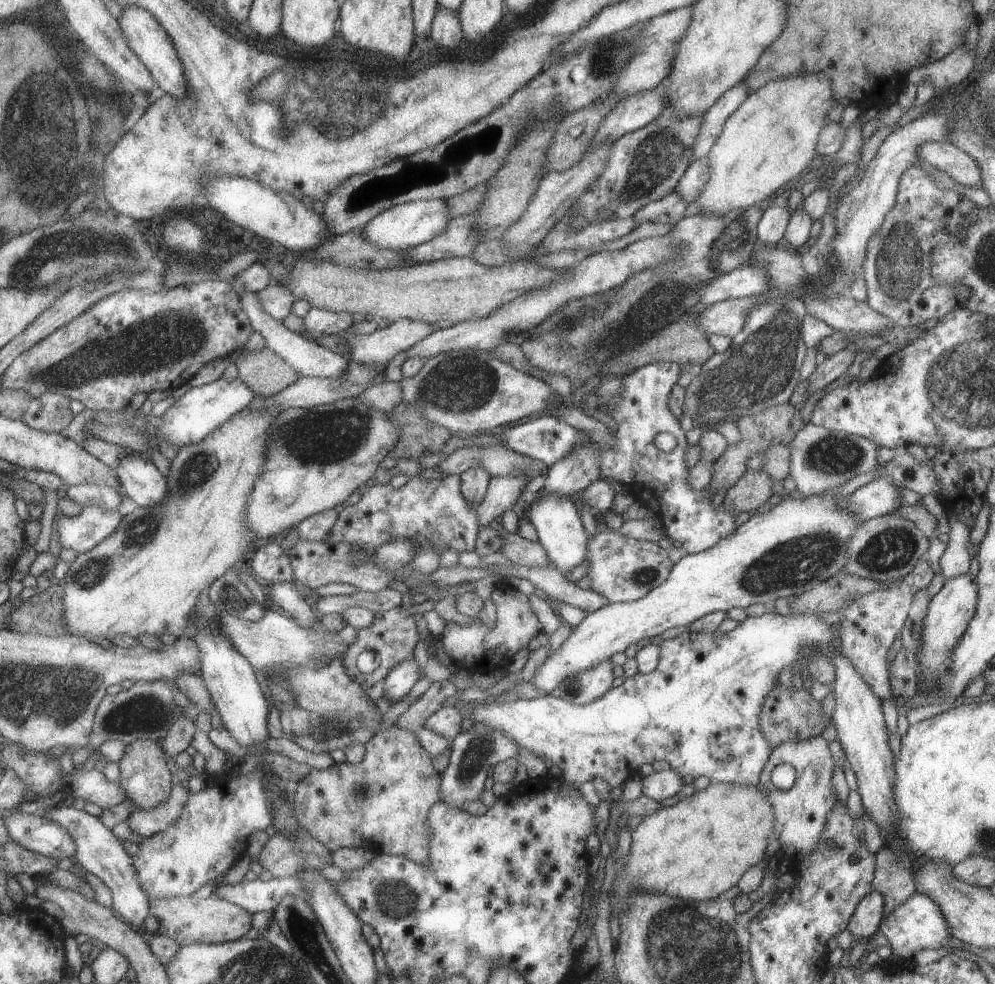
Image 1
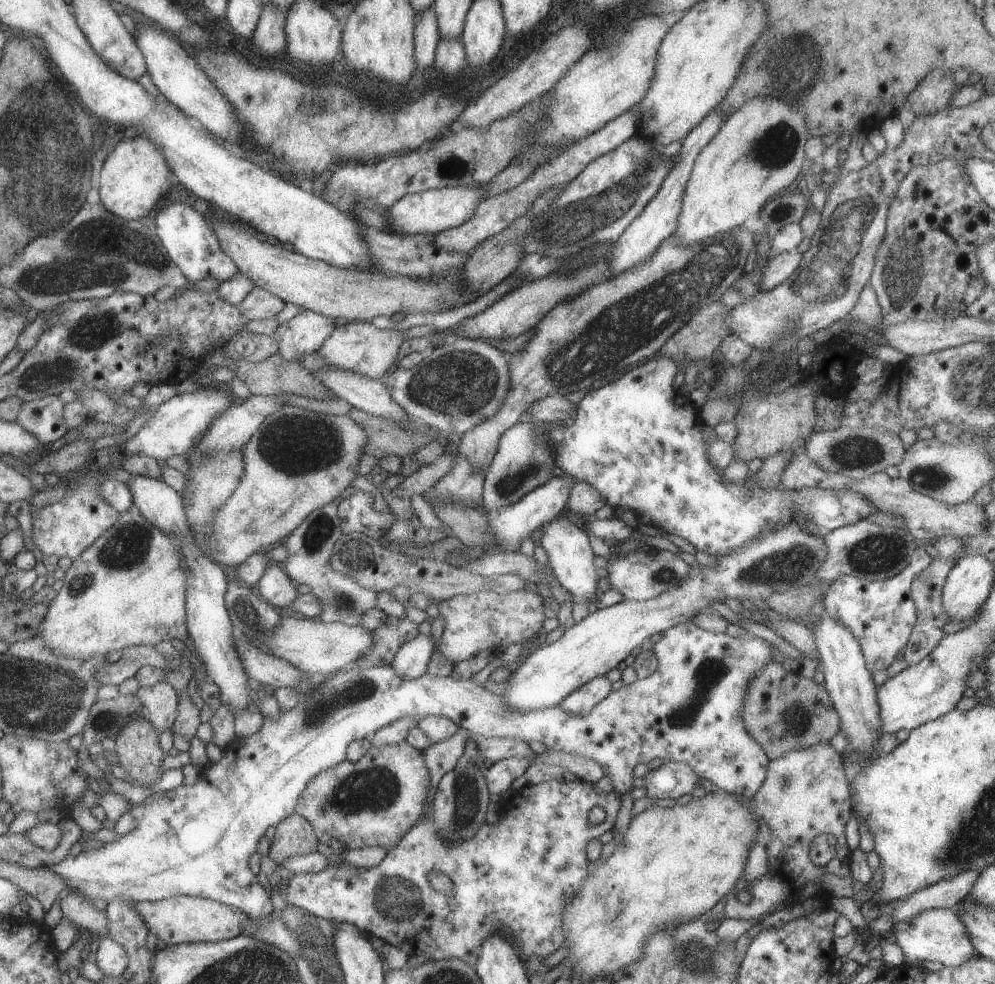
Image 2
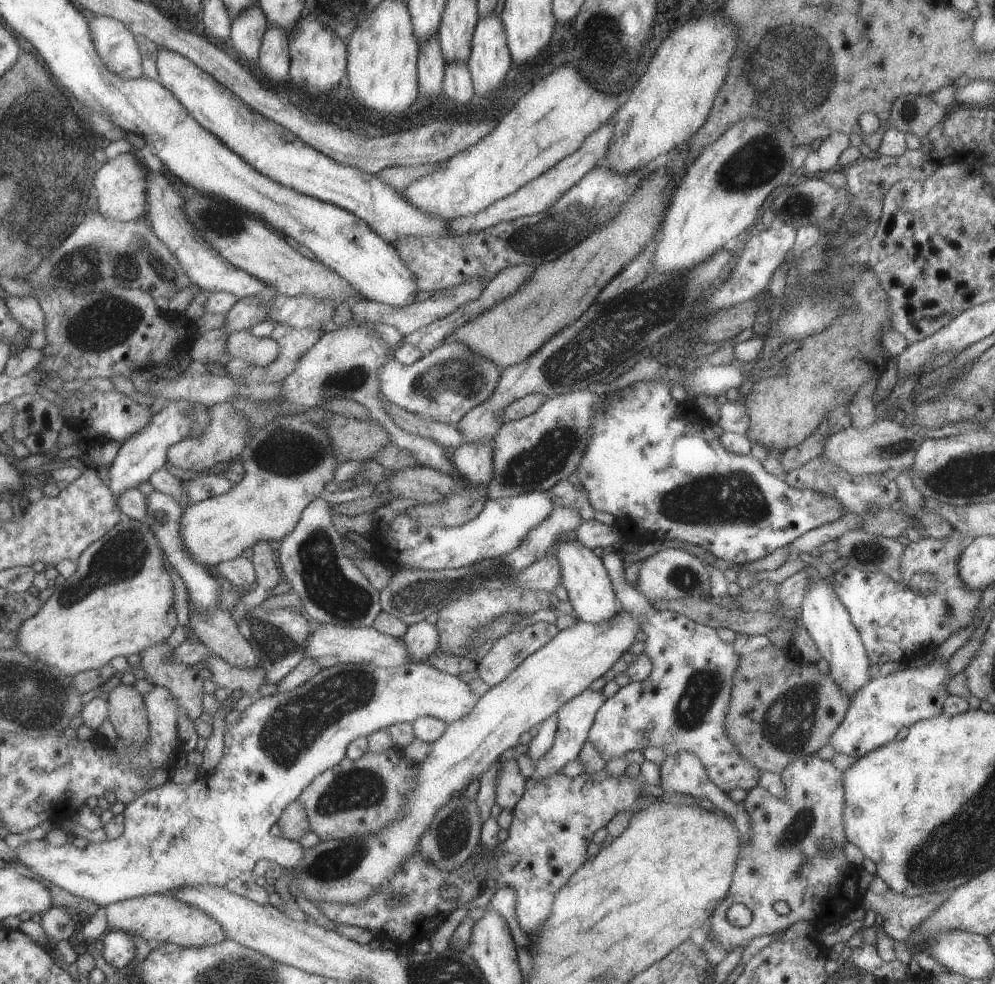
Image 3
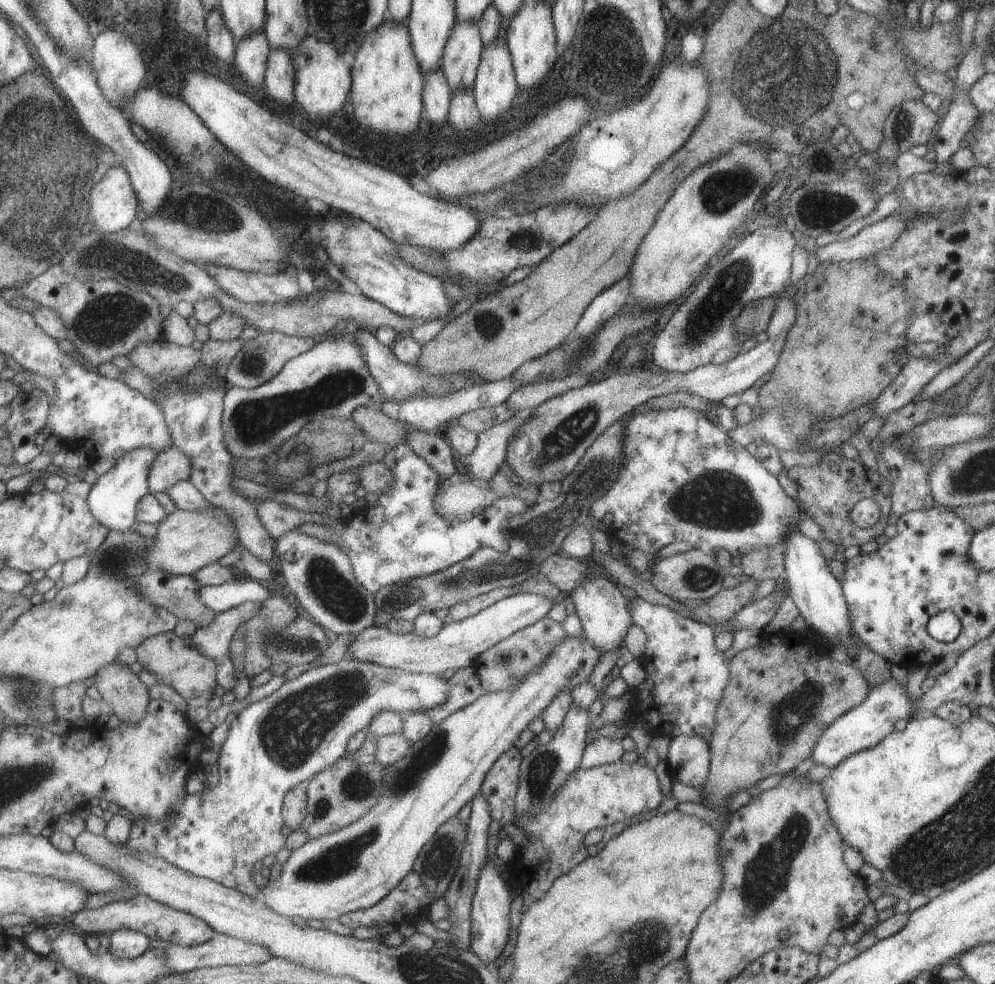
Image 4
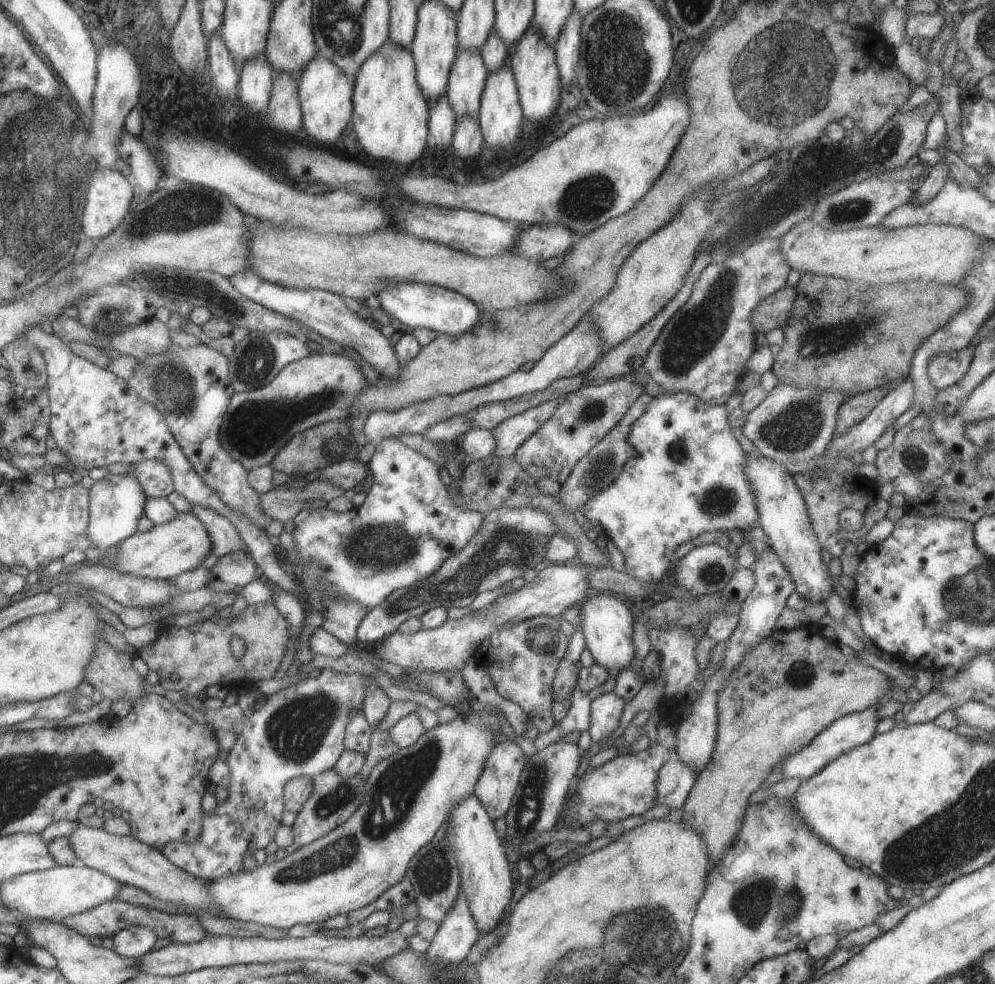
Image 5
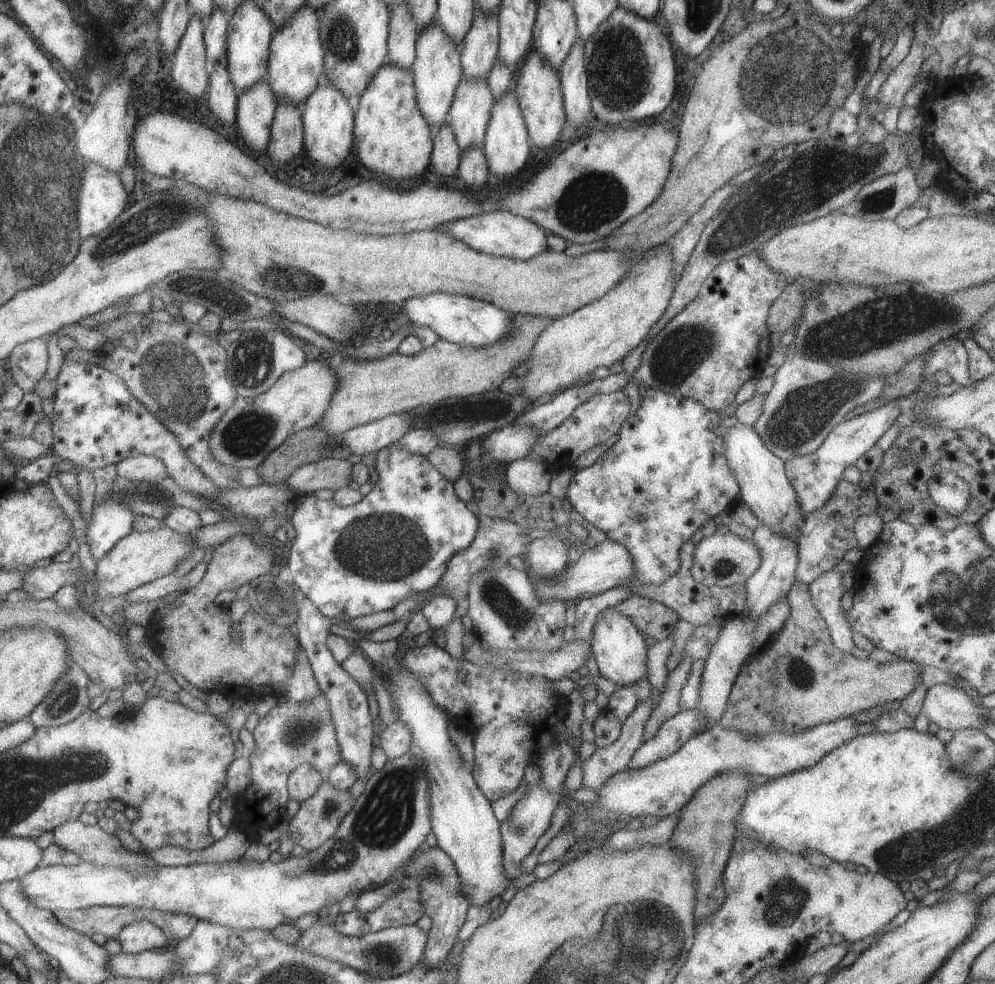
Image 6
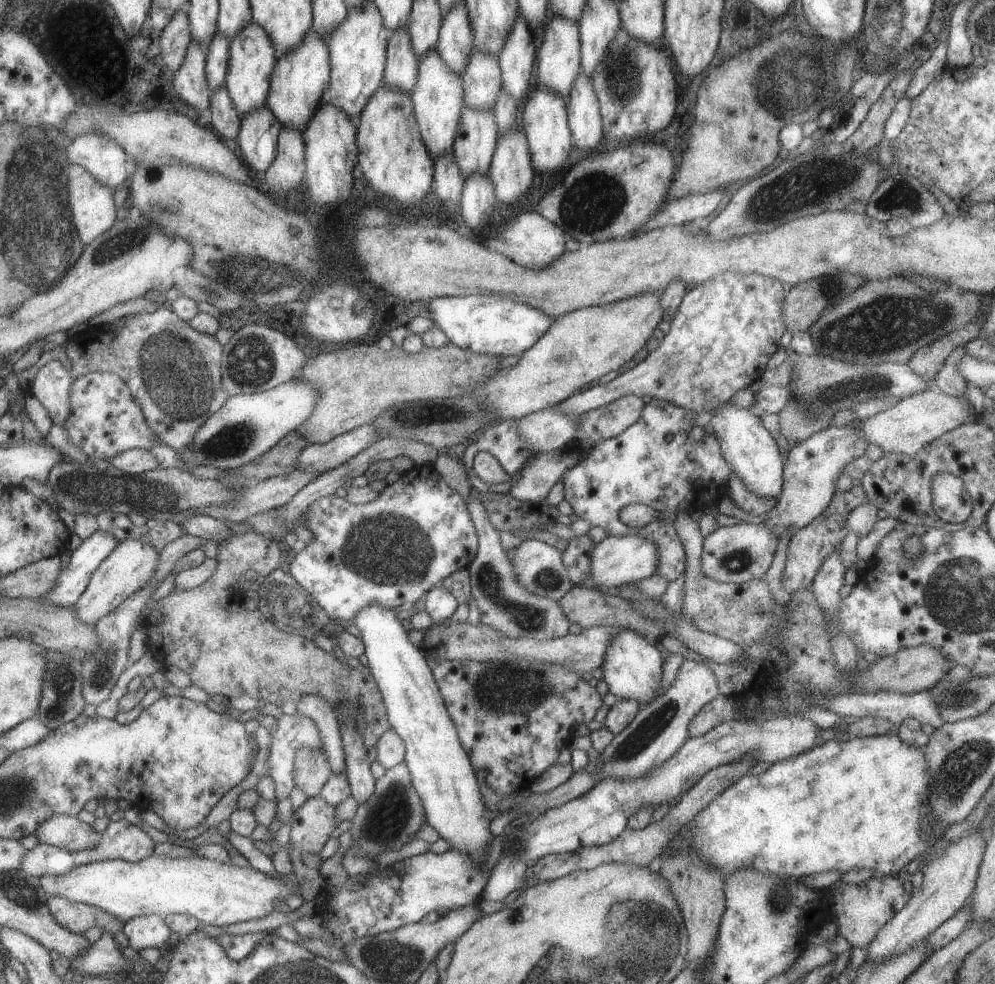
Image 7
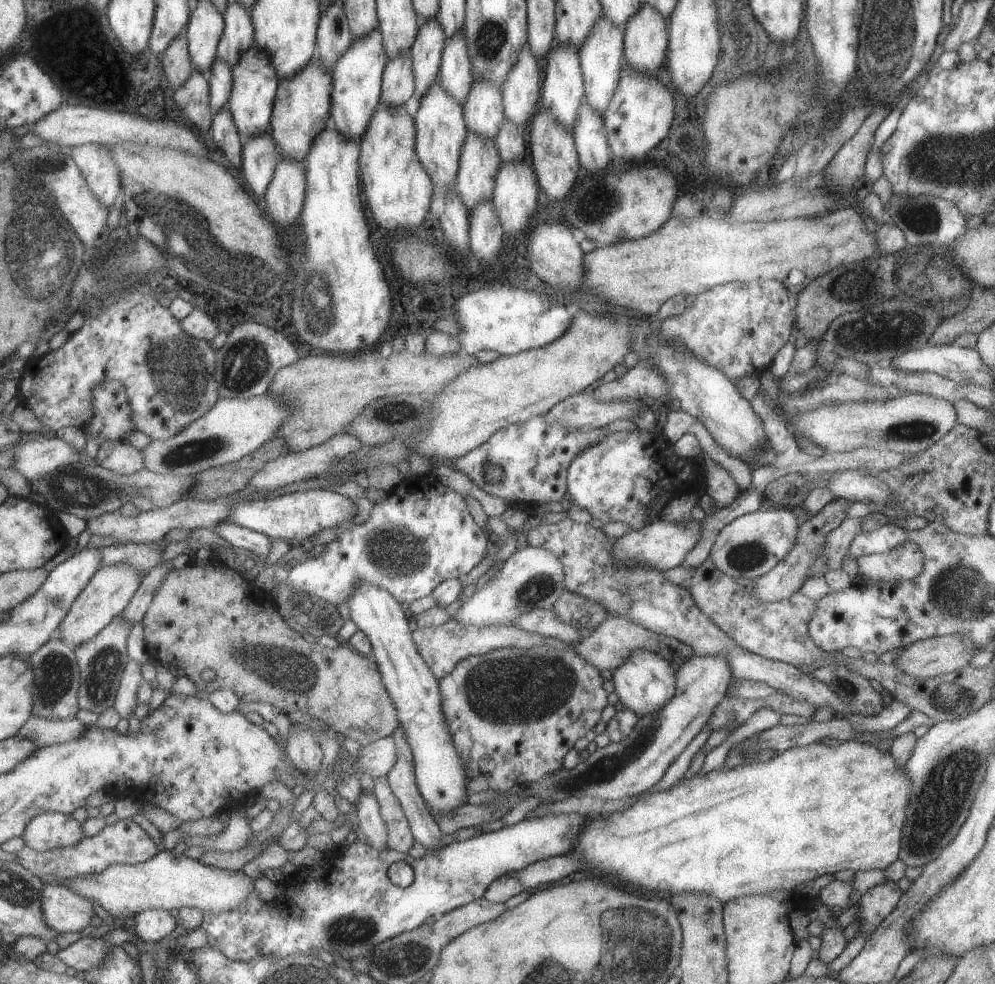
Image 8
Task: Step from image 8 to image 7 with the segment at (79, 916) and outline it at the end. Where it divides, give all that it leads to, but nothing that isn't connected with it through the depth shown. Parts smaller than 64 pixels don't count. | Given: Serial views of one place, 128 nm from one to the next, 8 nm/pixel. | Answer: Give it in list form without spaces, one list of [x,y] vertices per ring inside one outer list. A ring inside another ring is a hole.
[[[48,896],[46,904],[57,924],[75,934],[83,935],[85,930],[95,927],[115,937],[114,934],[124,925],[121,920],[117,920],[115,916],[107,914],[100,908],[69,902],[60,896]]]

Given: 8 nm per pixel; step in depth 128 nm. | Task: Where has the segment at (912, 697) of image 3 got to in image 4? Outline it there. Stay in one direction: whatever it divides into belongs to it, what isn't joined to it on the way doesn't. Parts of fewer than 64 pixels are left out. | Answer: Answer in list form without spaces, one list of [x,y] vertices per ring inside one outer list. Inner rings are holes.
[[[890,677],[882,684],[871,686],[868,696],[858,706],[845,712],[825,728],[808,758],[814,765],[831,769],[850,755],[877,745],[894,730],[895,721],[907,722],[913,718],[913,708],[914,701],[911,703],[907,700],[906,688],[900,686],[893,678]]]

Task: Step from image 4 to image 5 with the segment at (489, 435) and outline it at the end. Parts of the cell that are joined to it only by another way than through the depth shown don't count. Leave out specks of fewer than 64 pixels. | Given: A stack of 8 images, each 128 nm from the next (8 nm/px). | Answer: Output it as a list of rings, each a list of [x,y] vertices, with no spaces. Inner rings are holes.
[[[564,396],[543,402],[526,412],[507,418],[491,430],[497,447],[492,453],[497,457],[513,457],[515,450],[532,436],[552,415]]]

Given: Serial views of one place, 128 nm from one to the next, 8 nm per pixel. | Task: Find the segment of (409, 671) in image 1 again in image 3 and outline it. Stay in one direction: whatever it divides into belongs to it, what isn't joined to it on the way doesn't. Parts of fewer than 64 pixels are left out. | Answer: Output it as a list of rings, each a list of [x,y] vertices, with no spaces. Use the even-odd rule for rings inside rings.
[[[425,621],[408,625],[405,634],[401,638],[405,652],[409,654],[409,663],[426,662],[435,654],[439,647],[439,636],[435,625]]]

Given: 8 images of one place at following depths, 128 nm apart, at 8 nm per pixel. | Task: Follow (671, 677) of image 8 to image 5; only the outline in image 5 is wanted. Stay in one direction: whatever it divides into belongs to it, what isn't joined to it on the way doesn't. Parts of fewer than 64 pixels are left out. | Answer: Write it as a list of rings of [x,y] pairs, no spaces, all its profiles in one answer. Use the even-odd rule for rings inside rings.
[[[590,592],[577,608],[581,616],[580,624],[584,642],[595,664],[600,665],[607,672],[619,672],[630,668],[631,660],[635,655],[632,642],[633,612],[630,612],[623,602],[613,598],[611,594],[601,592]]]

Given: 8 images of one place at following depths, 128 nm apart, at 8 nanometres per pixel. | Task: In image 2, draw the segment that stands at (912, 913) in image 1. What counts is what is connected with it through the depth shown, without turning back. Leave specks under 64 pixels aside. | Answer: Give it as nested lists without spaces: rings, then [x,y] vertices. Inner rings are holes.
[[[929,908],[919,912],[917,916],[909,920],[892,922],[889,939],[899,946],[901,950],[900,961],[909,968],[909,964],[915,964],[919,960],[931,960],[939,962],[941,966],[961,966],[967,960],[979,956],[971,946],[971,940],[965,934],[965,926],[955,914],[955,911],[947,908]]]

